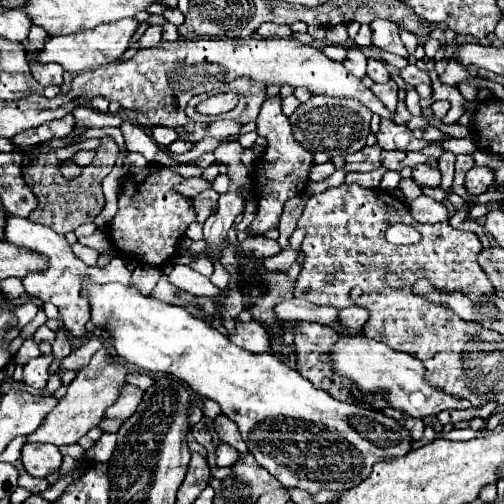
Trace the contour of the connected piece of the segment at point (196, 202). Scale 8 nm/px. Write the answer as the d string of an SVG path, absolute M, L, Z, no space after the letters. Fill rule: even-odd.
M212 188L203 191L203 194L193 198L193 208L196 212L196 221L204 223L212 214L218 202L219 194Z

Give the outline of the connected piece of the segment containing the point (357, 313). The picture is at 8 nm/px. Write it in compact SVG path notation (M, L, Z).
M359 306L343 308L343 310L339 310L339 328L345 330L345 332L349 332L349 330L357 332L357 330L363 328L363 324L367 322L367 318L369 318L367 310L363 310Z

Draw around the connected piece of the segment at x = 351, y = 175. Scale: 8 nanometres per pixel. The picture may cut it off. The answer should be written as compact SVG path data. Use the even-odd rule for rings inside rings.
M381 166L381 168L373 170L373 172L363 172L363 174L361 172L349 172L345 176L345 182L347 184L353 184L355 182L355 184L359 184L363 188L377 188L385 172L387 172L385 166Z

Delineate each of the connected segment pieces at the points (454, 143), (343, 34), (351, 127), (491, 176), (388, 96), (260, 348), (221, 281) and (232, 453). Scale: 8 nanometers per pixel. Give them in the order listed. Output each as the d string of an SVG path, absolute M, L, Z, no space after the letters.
M449 138L449 140L441 142L441 148L443 150L451 150L455 154L475 152L477 150L477 146L475 146L475 142L471 142L471 138Z
M339 24L339 26L331 26L327 28L327 36L325 36L331 44L345 44L347 42L347 26Z
M311 96L305 104L301 104L291 114L291 130L295 140L309 150L311 154L325 152L329 158L333 156L347 156L365 146L365 138L371 132L369 120L373 112L367 110L361 102L355 100L339 100L339 98L323 98L323 96Z
M473 166L465 176L465 186L471 194L483 194L495 180L495 172L489 166Z
M389 80L389 82L385 82L385 84L373 84L371 86L371 90L373 90L373 94L389 108L389 110L395 110L395 106L397 106L397 84L393 82L393 80Z
M237 322L235 332L229 334L231 342L235 342L237 346L255 352L255 354L263 354L271 350L271 342L273 342L273 334L261 324L261 322Z
M217 258L213 260L213 266L215 266L215 272L213 272L213 276L211 276L211 282L225 290L225 288L227 288L227 282L229 282L229 272L221 266L221 262L219 262Z
M221 443L216 452L216 462L218 467L230 467L239 458L239 453L232 446Z

